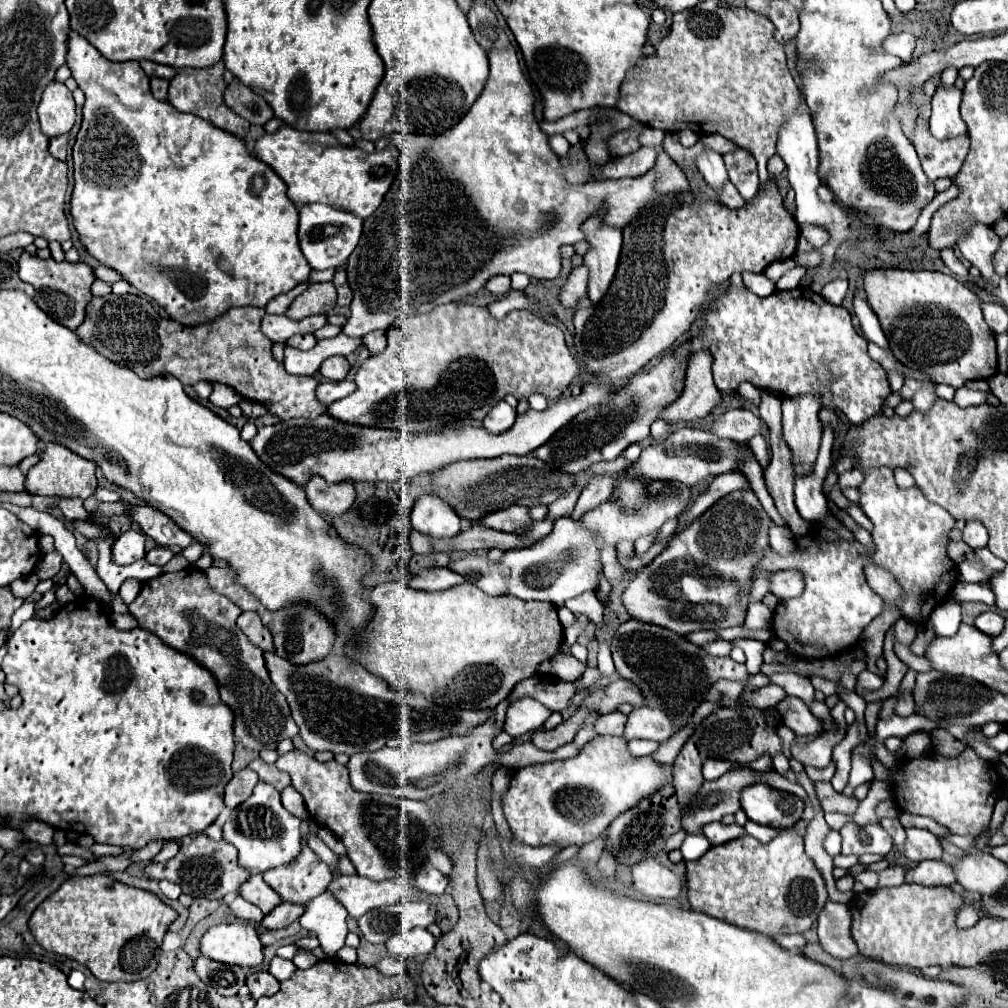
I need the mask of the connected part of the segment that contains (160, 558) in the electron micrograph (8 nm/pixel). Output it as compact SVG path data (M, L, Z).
M154 548L150 552L146 552L144 560L150 562L150 564L158 564L158 566L164 566L174 554L168 550L168 548Z

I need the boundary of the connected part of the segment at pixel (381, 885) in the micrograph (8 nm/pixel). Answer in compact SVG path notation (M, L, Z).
M340 874L334 882L330 882L328 890L334 892L352 918L360 918L374 908L392 906L404 898L410 898L412 886L402 878L374 882L364 876Z

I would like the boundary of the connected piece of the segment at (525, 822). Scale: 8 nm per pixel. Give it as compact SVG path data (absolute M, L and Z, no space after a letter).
M598 736L588 742L576 758L532 764L516 770L502 806L516 840L528 846L560 844L564 848L592 842L616 816L666 782L672 782L670 766L656 764L650 756L634 758L624 738Z

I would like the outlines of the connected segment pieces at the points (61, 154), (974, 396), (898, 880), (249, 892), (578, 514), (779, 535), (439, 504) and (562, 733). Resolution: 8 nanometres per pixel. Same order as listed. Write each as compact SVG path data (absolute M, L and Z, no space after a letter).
M66 136L52 138L52 140L50 140L50 154L52 154L56 160L66 160L66 144L68 144L68 138L66 138Z
M960 388L960 390L956 390L954 402L956 402L960 408L978 406L978 404L986 402L986 392L978 392L978 390L970 390L970 388Z
M890 866L884 872L878 872L878 888L890 888L905 883L906 866Z
M252 874L242 886L240 886L240 896L248 902L252 902L254 906L258 906L264 914L268 914L268 910L272 910L276 904L280 904L280 896L262 880L262 874Z
M596 476L588 482L588 486L584 488L584 492L578 498L578 504L574 508L574 512L570 514L570 518L574 522L582 522L584 514L594 510L596 506L604 504L610 496L612 496L612 488L614 488L614 480L616 476Z
M772 520L769 525L768 538L770 547L775 552L778 552L778 554L786 555L790 553L795 546L795 536L793 538L790 529L784 526L777 526Z
M424 494L412 508L412 528L432 538L454 538L460 532L460 518L434 494Z
M580 708L570 720L562 722L562 724L556 726L554 730L538 730L538 732L534 732L532 742L534 742L540 750L556 750L556 748L560 748L560 746L564 746L564 744L568 744L568 742L574 740L578 728L582 726L582 722L584 722L590 714L594 714L594 712Z

